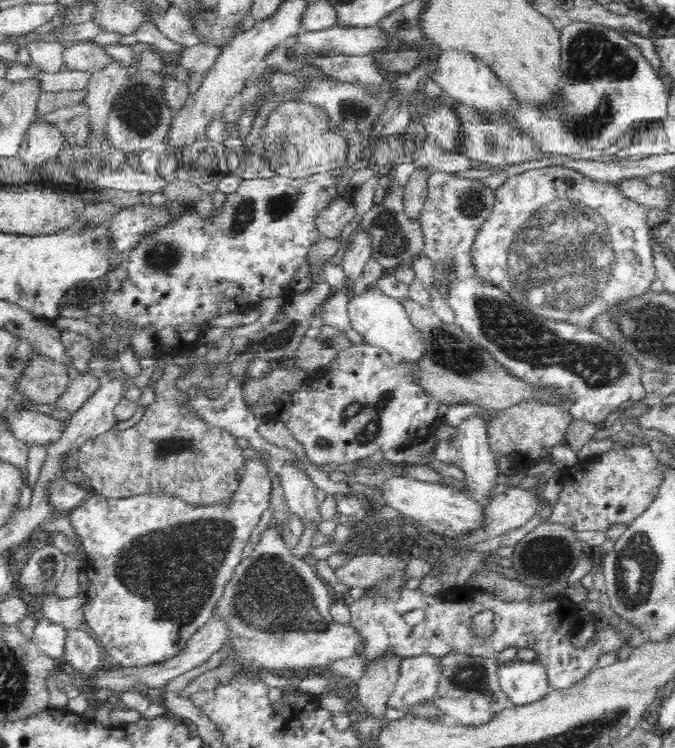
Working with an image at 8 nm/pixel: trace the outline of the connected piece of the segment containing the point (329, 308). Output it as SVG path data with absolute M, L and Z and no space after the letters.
M345 284L340 290L334 292L334 294L322 304L320 313L324 317L325 322L339 326L339 328L345 328L348 336L352 339L352 343L359 344L364 343L365 339L356 330L354 330L349 324L348 318L348 293L345 290L347 284Z

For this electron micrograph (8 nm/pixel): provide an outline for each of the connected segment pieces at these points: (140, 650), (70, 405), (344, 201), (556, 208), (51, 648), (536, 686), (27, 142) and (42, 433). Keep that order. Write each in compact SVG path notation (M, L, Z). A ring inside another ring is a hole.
M256 459L249 462L248 472L243 476L244 480L239 484L237 490L230 495L230 498L216 503L194 504L186 499L174 495L172 492L145 491L143 494L130 495L129 498L105 498L91 492L85 502L77 506L70 513L71 524L82 539L87 557L85 567L82 569L90 580L90 586L84 594L86 602L84 604L84 625L93 631L98 641L107 648L115 660L121 666L132 668L146 668L152 665L159 665L168 659L174 658L186 648L187 642L196 634L207 622L214 619L219 612L219 604L223 600L224 591L227 584L236 575L236 568L242 564L244 557L249 551L251 543L249 541L252 530L256 528L258 521L262 518L262 512L269 507L271 500L271 479L269 470L263 461Z
M90 372L82 373L69 382L66 392L57 400L55 406L74 415L100 386L98 376L94 376Z
M342 196L327 212L319 216L318 229L324 239L340 242L344 228L354 220L354 217L356 219L356 207L353 201Z
M562 167L530 169L507 178L495 190L494 206L473 239L469 260L471 266L474 267L474 277L476 280L480 280L481 284L502 289L512 299L524 304L524 307L545 319L566 320L580 328L592 329L600 316L616 313L620 310L620 306L624 306L631 298L642 297L644 293L650 291L652 282L657 278L652 260L652 245L649 241L651 229L648 226L647 218L647 207L622 196L616 191L616 185L613 182L593 181L580 172Z
M43 617L38 620L31 640L41 650L42 654L51 659L60 658L64 654L66 627L52 619Z
M515 660L510 665L500 666L499 681L515 706L537 702L552 689L548 683L546 669L536 660Z
M37 121L29 126L22 139L19 156L28 167L40 167L48 160L58 159L65 144L63 125Z
M17 407L6 414L10 431L29 446L35 443L55 443L63 433L63 426L58 419L48 414Z

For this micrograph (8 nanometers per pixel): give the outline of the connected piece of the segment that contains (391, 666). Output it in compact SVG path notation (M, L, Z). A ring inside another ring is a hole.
M386 650L370 661L364 676L356 680L357 699L369 715L379 717L381 722L386 719L383 714L387 700L394 692L405 658L406 656L396 654L393 650Z

